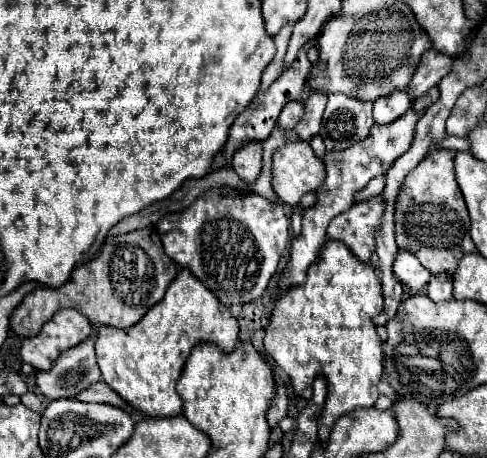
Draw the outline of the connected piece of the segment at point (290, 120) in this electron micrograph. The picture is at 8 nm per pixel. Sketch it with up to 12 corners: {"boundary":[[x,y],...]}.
{"boundary":[[291,101],[283,107],[277,123],[293,129],[303,117],[303,105]]}

